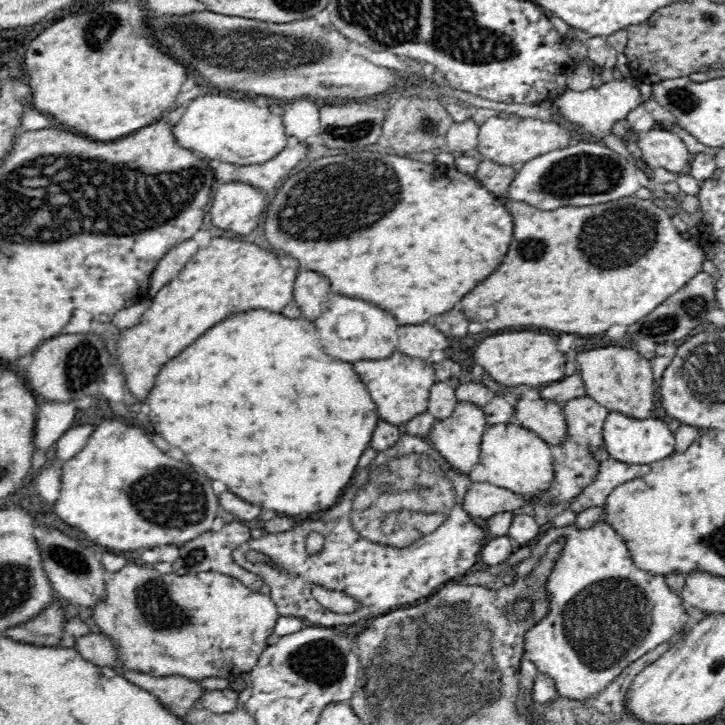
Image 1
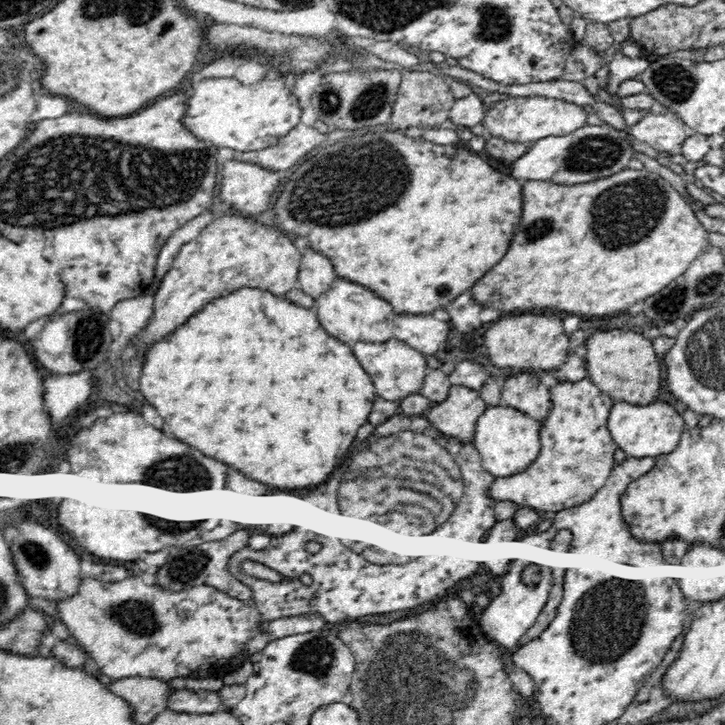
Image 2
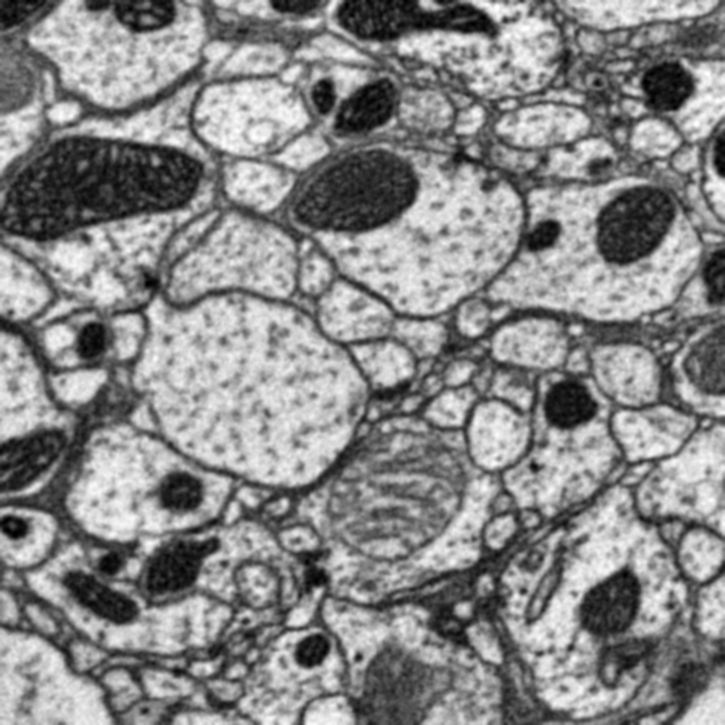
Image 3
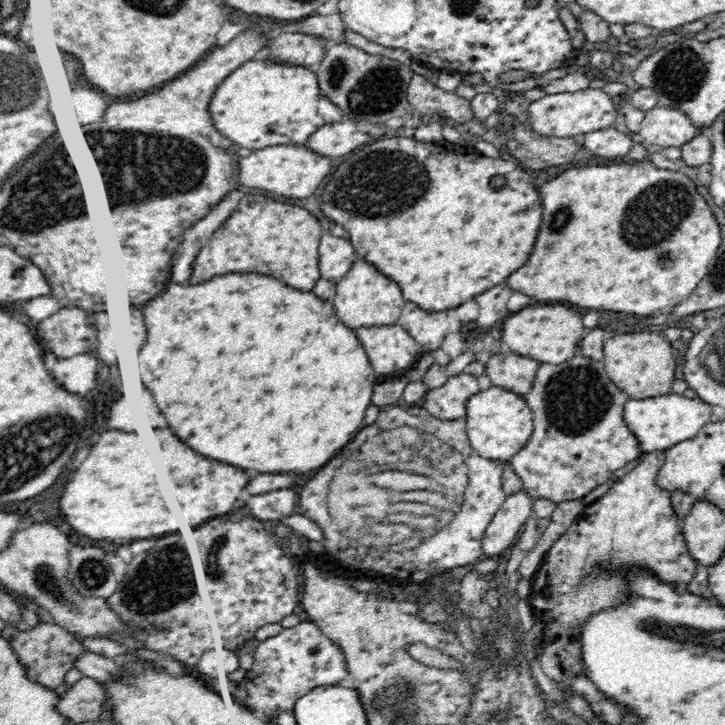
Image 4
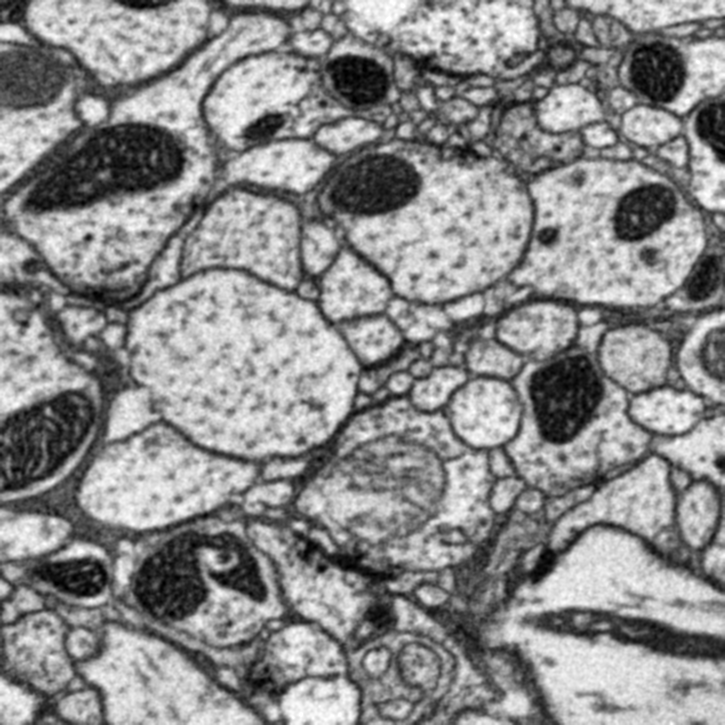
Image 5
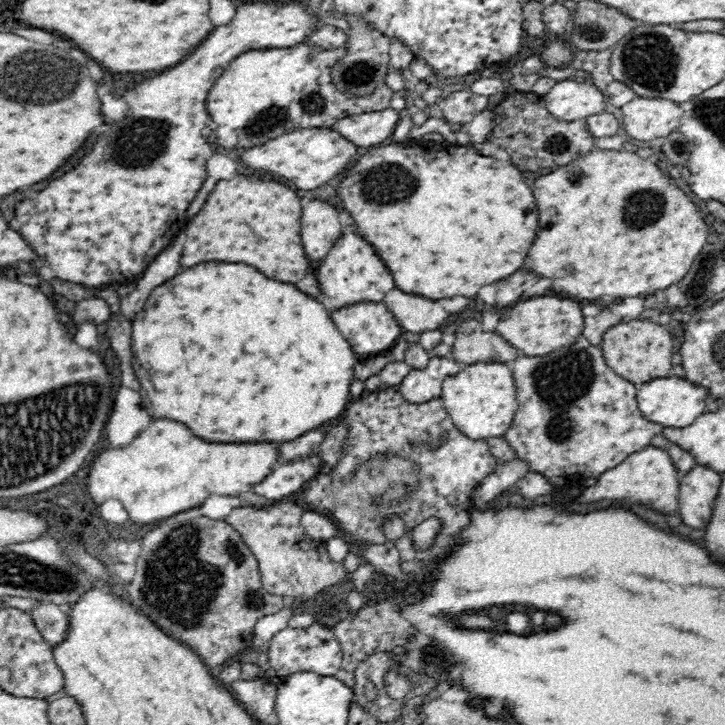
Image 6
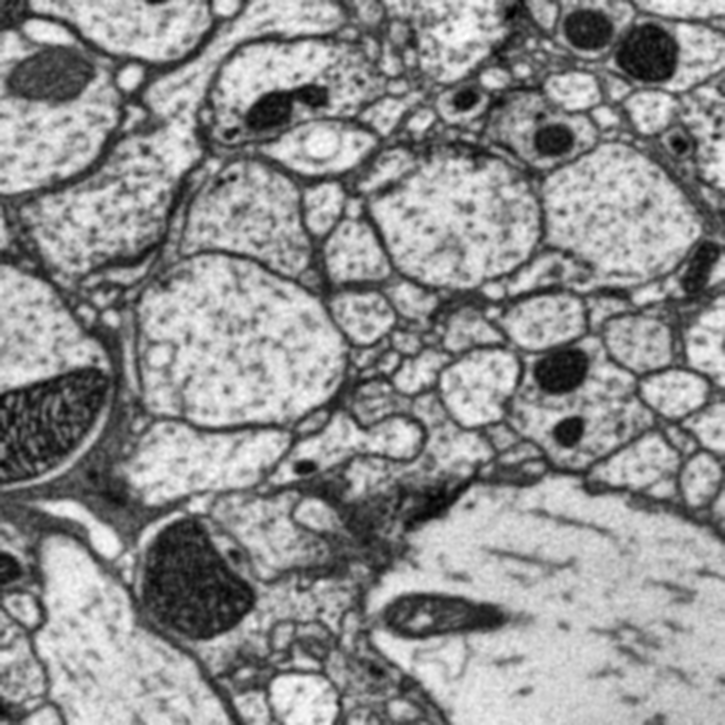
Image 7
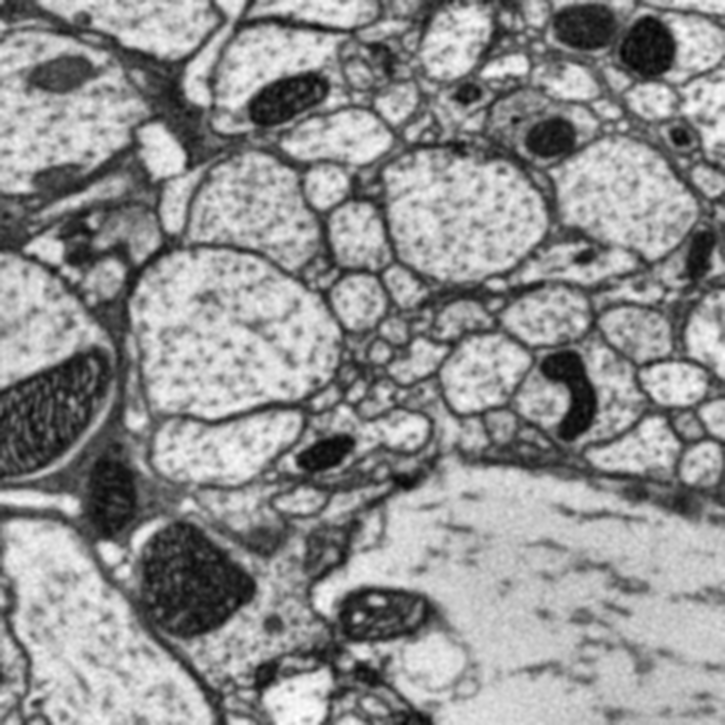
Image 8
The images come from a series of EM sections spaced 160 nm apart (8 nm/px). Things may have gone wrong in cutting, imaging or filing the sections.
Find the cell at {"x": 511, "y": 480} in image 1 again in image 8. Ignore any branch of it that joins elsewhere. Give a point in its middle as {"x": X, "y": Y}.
{"x": 485, "y": 368}

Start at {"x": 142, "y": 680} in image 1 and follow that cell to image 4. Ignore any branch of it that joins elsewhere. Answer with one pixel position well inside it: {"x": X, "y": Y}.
{"x": 81, "y": 704}

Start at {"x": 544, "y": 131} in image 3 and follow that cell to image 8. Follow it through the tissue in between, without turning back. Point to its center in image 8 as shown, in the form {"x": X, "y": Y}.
{"x": 567, "y": 81}

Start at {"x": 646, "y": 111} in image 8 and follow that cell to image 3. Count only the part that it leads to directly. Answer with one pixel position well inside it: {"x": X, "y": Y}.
{"x": 655, "y": 138}

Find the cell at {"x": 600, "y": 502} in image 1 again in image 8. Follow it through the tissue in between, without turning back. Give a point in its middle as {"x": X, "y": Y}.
{"x": 651, "y": 451}

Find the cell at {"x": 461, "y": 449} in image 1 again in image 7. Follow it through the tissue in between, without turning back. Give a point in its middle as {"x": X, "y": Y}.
{"x": 419, "y": 374}

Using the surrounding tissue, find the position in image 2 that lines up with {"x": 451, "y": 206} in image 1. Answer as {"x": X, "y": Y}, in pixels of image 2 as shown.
{"x": 452, "y": 194}

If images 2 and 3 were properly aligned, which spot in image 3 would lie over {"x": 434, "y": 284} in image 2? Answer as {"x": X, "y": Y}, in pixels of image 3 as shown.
{"x": 433, "y": 291}

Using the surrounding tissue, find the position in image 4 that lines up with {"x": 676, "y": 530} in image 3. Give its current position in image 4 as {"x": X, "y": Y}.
{"x": 684, "y": 528}

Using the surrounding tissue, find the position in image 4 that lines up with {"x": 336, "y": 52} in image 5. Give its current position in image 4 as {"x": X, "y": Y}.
{"x": 345, "y": 49}

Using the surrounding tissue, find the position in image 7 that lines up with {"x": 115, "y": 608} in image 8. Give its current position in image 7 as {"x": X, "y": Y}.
{"x": 115, "y": 608}

